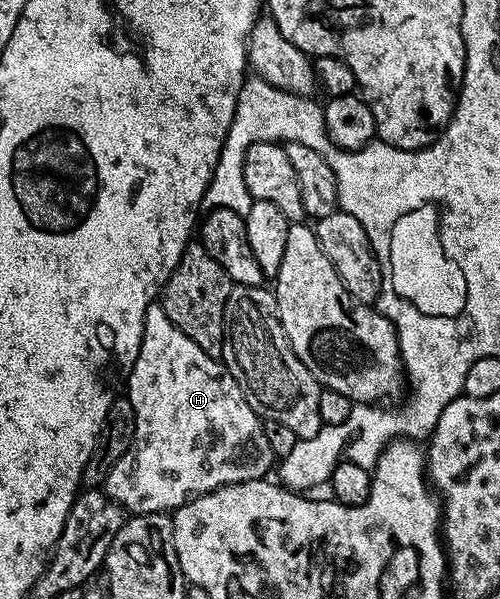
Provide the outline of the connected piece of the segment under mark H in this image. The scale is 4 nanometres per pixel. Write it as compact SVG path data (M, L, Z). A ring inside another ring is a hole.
M160 304L150 306L144 316L144 336L140 344L140 352L136 356L136 364L130 370L128 390L129 386L128 397L136 412L136 432L132 436L132 444L128 448L128 452L124 452L124 456L120 456L120 460L116 460L112 472L106 478L104 493L111 502L117 502L123 510L131 515L173 512L179 506L183 506L185 502L191 502L199 494L207 494L228 484L240 484L257 478L265 479L269 475L266 474L269 470L271 473L276 459L272 448L268 448L268 436L264 436L263 419L258 411L252 409L248 400L244 400L244 392L240 392L240 384L236 384L236 380L228 373L225 365L219 359L208 356L208 352L204 352L204 348L200 348L200 344L192 344L192 340L188 340L188 336L184 336L184 332L180 332L180 328L176 328L176 324L172 324L172 320L168 320L164 308Z

